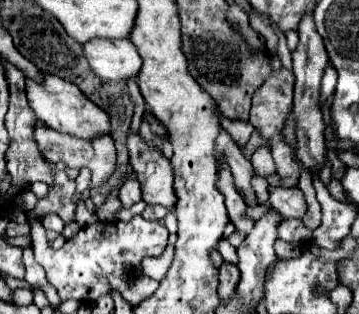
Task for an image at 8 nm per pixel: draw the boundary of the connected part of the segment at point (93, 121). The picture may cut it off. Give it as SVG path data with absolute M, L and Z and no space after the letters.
M45 76L43 84L27 80L27 96L35 116L57 132L65 132L83 140L93 140L111 132L111 116L97 104L93 104L75 84L69 84L67 80L61 80L57 76Z

